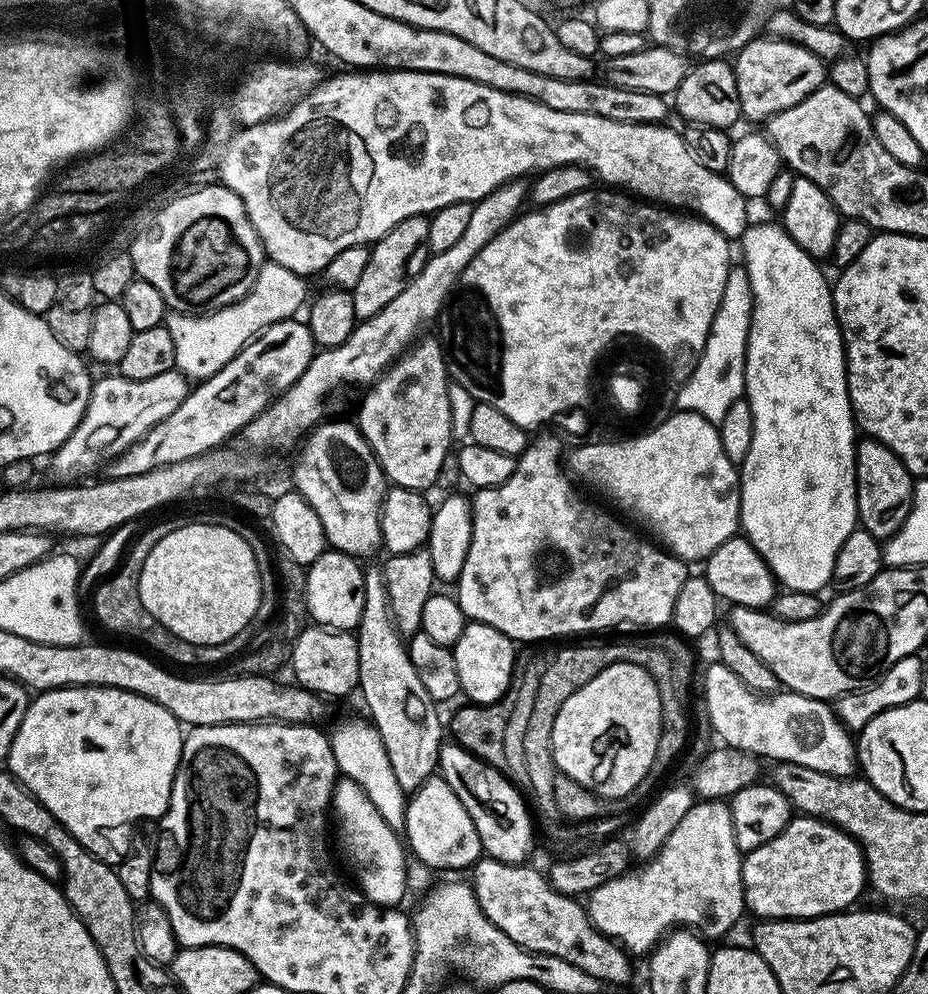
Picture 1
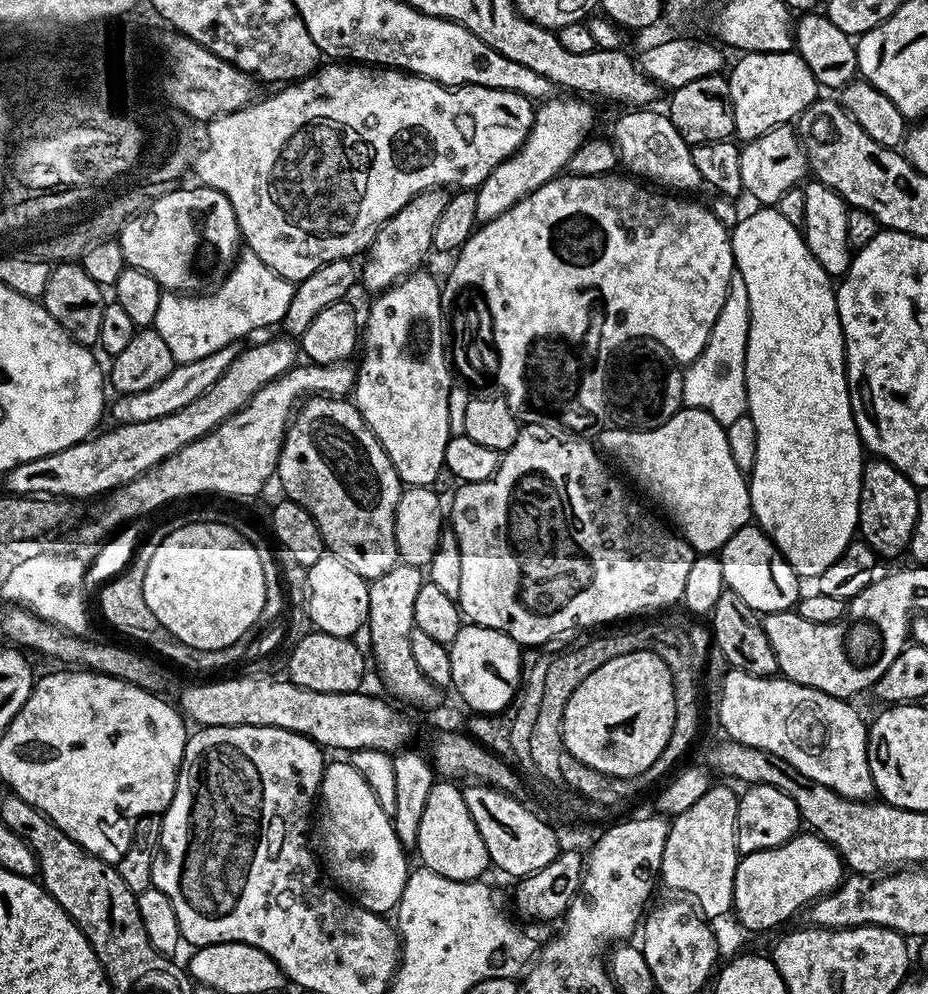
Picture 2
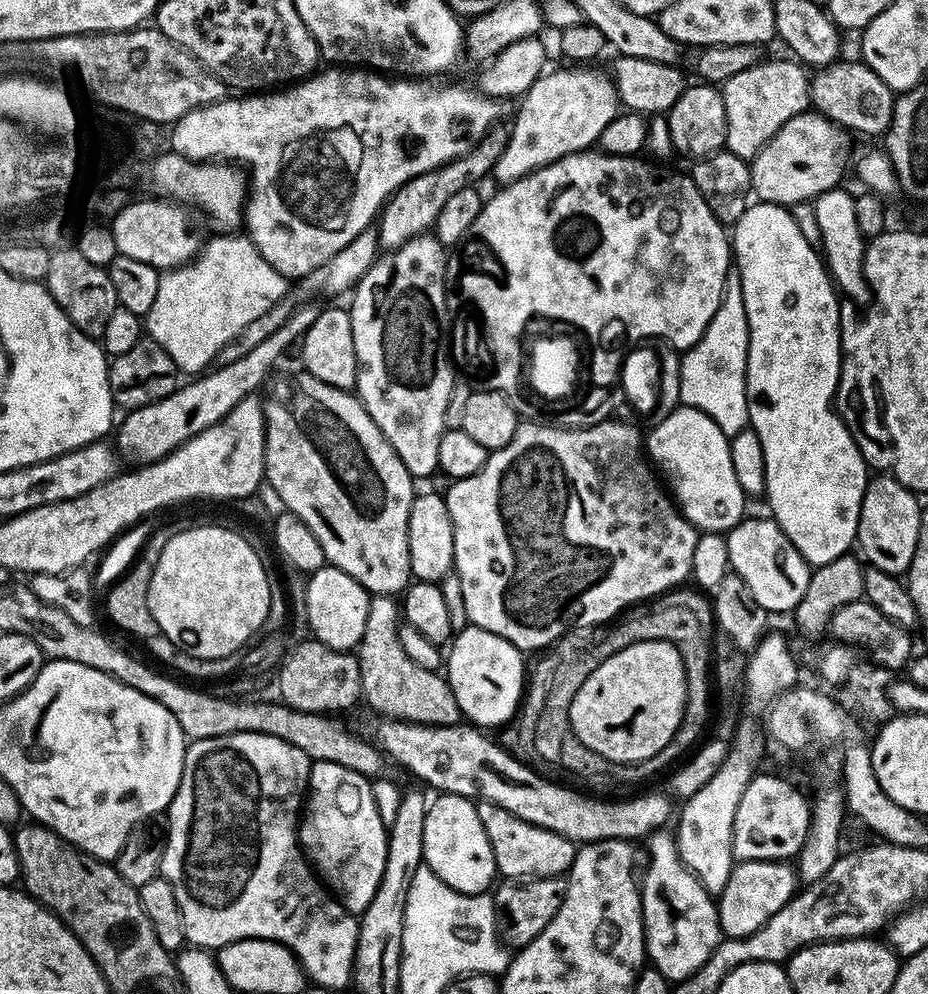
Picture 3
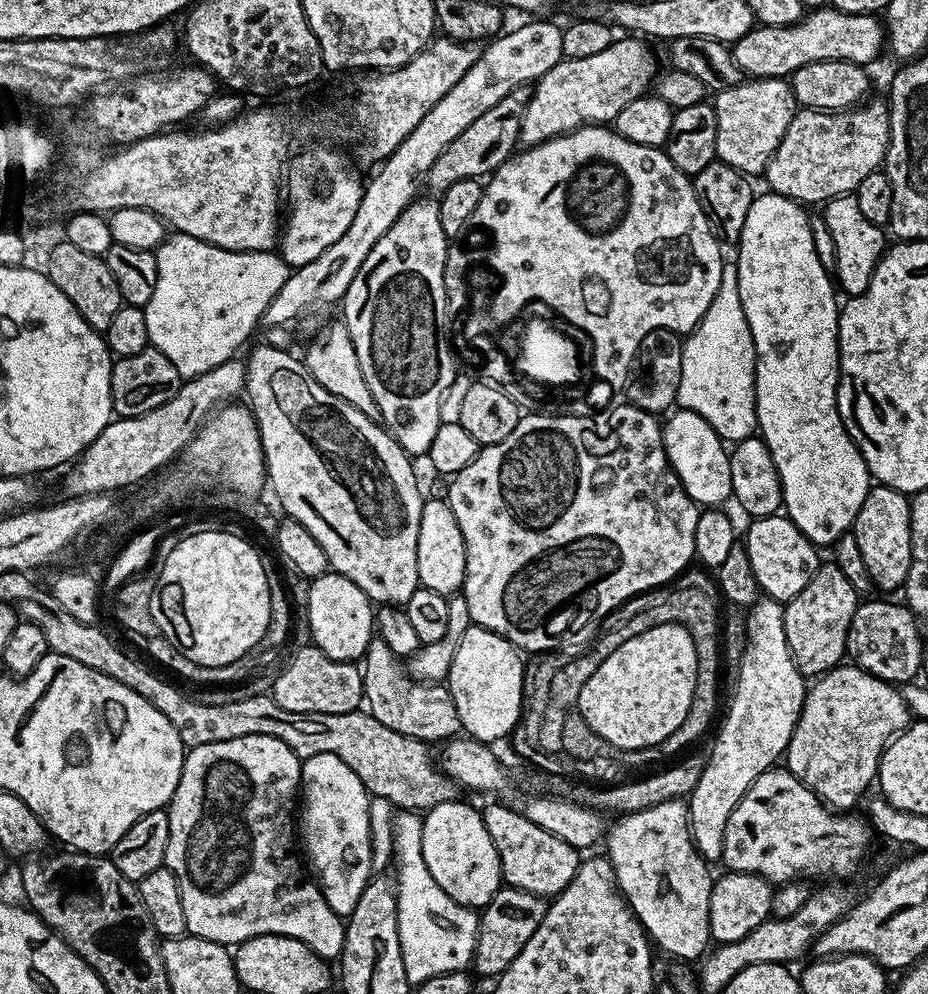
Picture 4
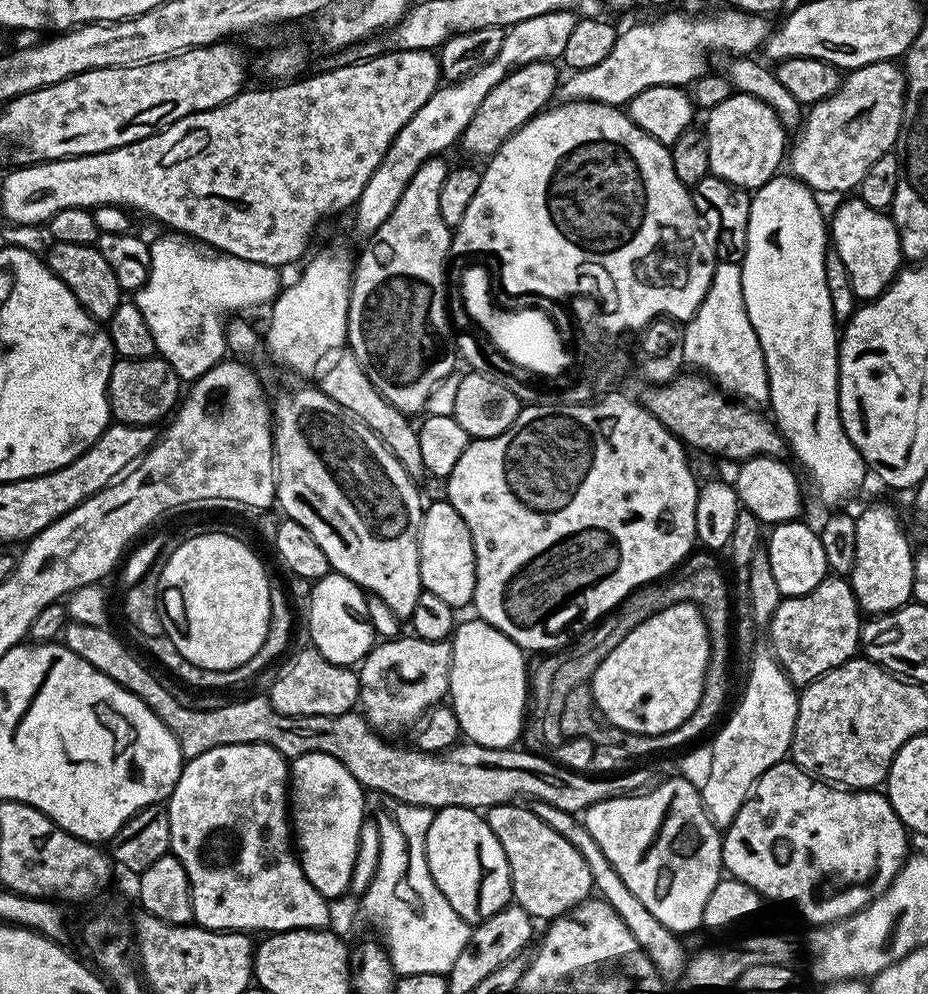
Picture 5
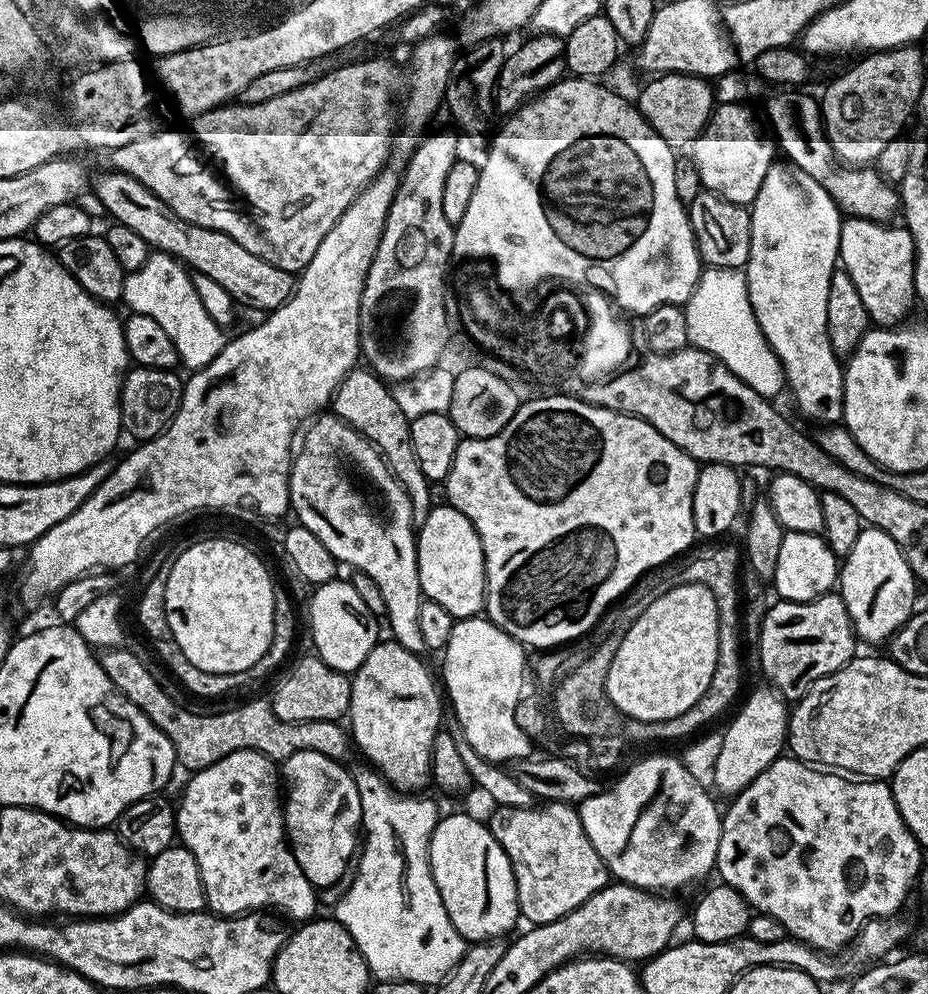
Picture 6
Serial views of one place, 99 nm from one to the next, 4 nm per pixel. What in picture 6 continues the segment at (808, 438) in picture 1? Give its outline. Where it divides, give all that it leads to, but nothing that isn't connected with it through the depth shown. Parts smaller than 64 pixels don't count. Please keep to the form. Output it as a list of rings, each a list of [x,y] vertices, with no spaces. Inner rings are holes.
[[[787,162],[773,163],[766,178],[762,178],[762,190],[758,190],[750,211],[752,241],[746,275],[754,318],[782,369],[783,379],[785,376],[792,387],[797,410],[816,426],[839,425],[844,414],[844,374],[826,334],[826,298],[830,298],[830,278],[838,268],[842,213],[821,184]]]

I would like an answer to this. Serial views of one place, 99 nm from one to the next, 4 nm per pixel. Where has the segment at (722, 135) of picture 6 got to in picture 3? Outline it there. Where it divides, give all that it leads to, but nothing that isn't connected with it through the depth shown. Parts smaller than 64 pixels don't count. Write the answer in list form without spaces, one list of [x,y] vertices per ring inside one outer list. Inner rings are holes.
[[[795,59],[768,60],[734,74],[734,78],[724,81],[724,105],[726,106],[726,142],[727,151],[738,154],[738,158],[752,161],[754,157],[786,126],[790,118],[809,111],[808,86],[810,76]]]

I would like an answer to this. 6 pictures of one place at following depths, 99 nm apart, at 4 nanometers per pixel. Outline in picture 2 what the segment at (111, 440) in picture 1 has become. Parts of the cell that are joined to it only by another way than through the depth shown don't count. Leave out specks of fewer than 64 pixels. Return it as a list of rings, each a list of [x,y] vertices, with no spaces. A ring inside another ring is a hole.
[[[228,344],[214,354],[206,354],[206,358],[198,358],[194,362],[177,364],[175,370],[170,374],[166,374],[166,378],[162,378],[162,382],[158,382],[158,386],[150,386],[150,390],[142,390],[138,394],[120,396],[113,408],[111,405],[110,412],[117,416],[117,421],[125,424],[150,422],[154,418],[174,414],[178,410],[190,406],[190,402],[194,402],[202,394],[206,394],[206,390],[210,390],[210,386],[214,386],[214,382],[218,382],[218,378],[222,378],[222,374],[228,369],[230,362],[234,362],[237,355],[237,345]]]

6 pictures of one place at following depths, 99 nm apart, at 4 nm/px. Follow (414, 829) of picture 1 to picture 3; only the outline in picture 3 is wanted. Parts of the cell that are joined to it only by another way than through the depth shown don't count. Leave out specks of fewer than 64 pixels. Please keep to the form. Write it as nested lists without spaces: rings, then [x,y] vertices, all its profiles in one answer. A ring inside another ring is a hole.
[[[440,794],[435,798],[437,800],[433,799],[428,806],[426,830],[422,830],[424,864],[455,892],[467,896],[487,893],[493,887],[492,879],[496,880],[498,873],[494,850],[482,826],[482,818],[478,818],[476,804],[467,796]]]

